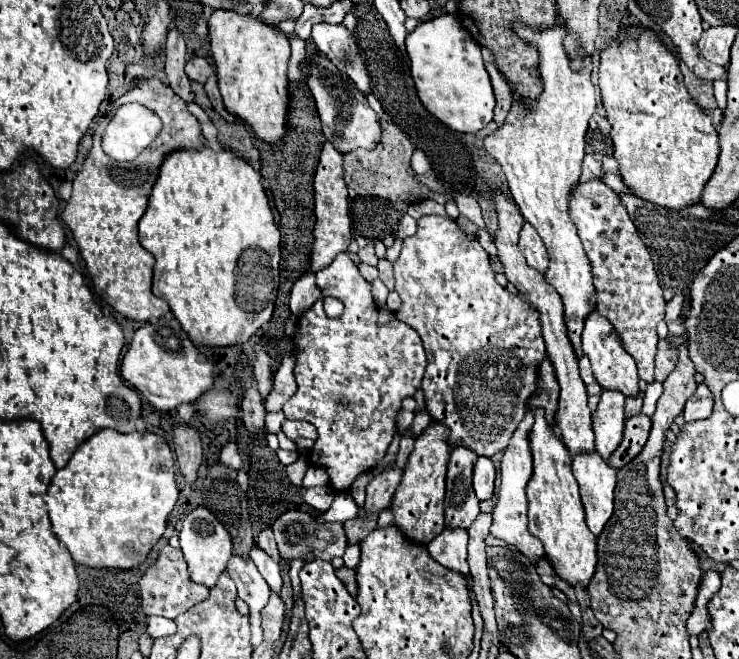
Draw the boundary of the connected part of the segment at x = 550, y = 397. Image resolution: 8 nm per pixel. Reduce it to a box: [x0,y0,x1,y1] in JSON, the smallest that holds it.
[534,358,558,422]

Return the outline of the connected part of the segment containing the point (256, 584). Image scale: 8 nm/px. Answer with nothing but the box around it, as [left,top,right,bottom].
[228,556,270,624]

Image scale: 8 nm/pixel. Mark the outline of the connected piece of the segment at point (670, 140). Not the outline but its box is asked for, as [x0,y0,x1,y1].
[598,26,720,210]

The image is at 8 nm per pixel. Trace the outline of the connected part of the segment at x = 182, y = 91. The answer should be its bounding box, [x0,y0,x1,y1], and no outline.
[164,28,194,102]

